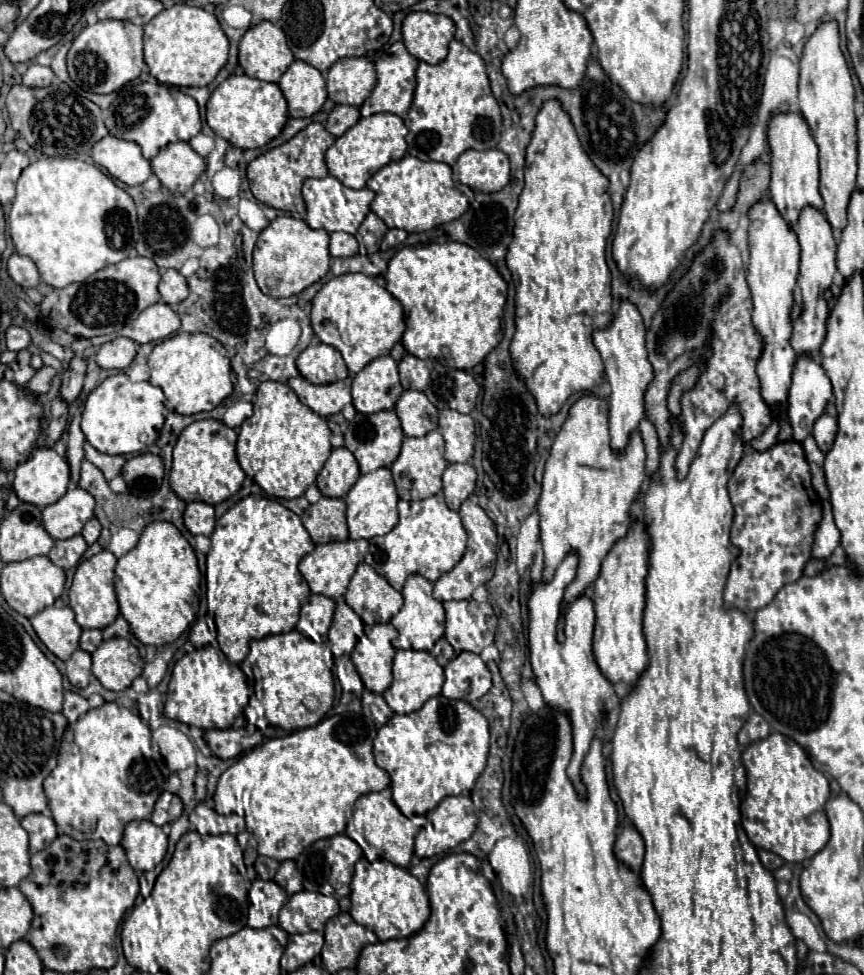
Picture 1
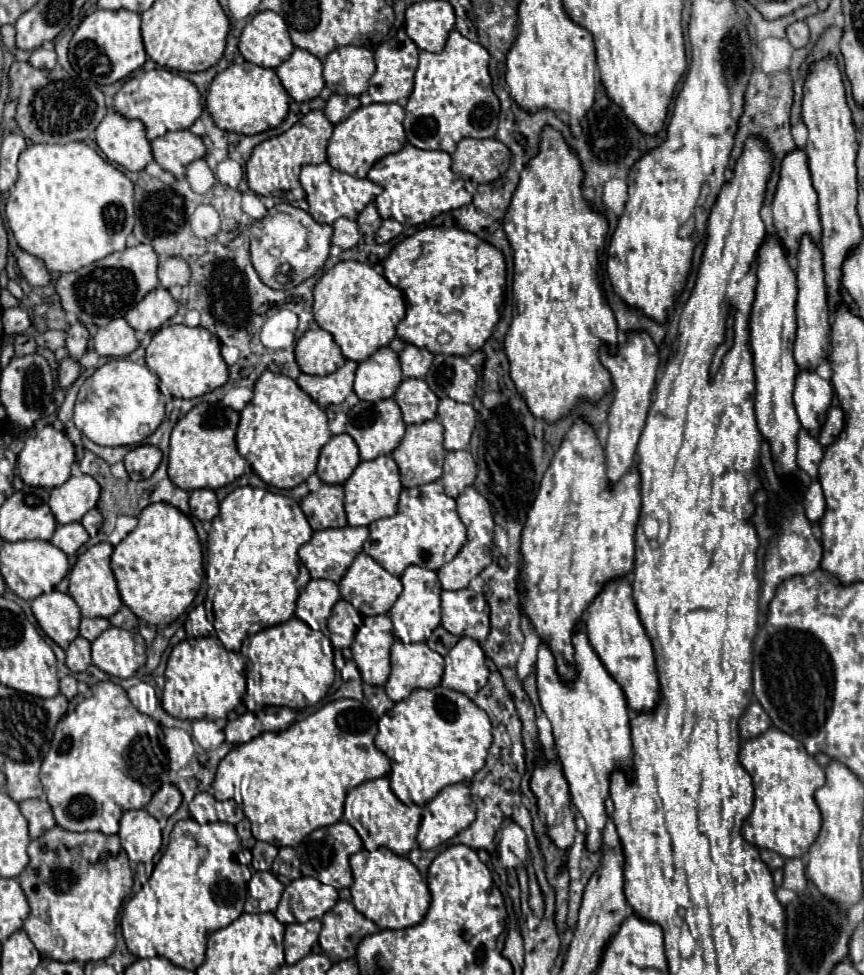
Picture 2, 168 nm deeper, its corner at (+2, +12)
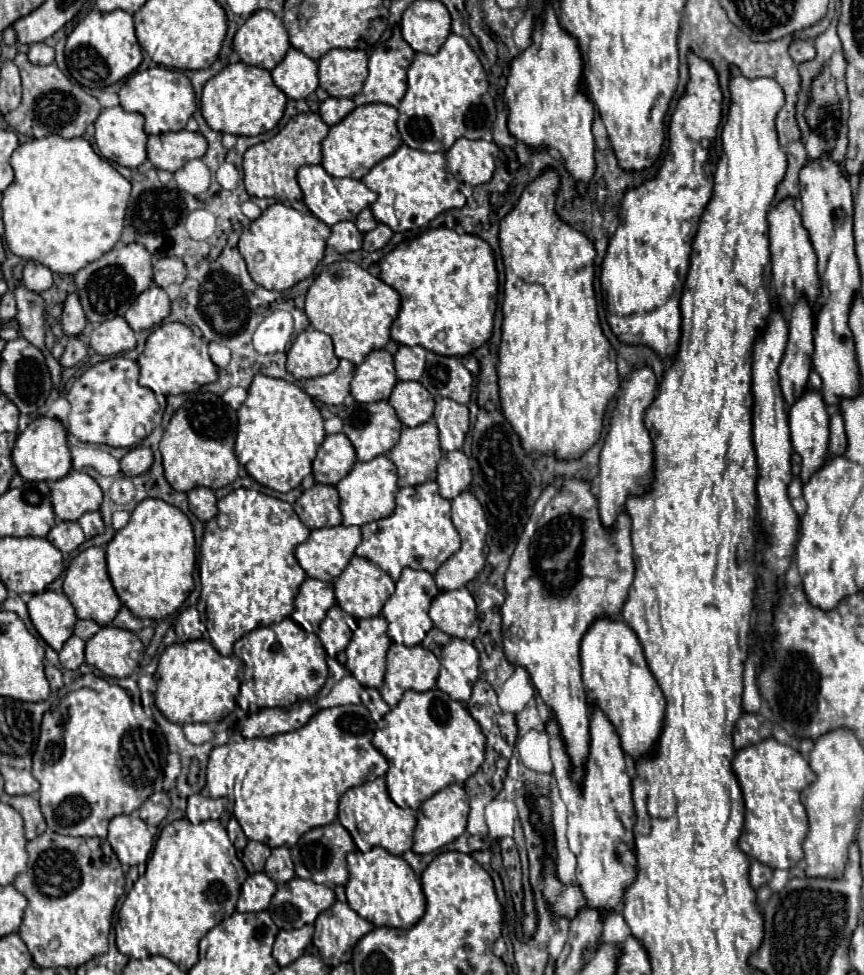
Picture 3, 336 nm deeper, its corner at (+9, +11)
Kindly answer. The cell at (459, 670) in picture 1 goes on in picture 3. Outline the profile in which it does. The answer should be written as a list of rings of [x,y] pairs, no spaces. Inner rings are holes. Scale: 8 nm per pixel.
[[[452,638],[452,642],[442,648],[440,664],[438,688],[452,700],[468,702],[478,680],[478,652],[472,642]]]

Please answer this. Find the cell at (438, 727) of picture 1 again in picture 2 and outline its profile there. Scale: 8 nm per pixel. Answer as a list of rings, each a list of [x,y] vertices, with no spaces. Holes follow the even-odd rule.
[[[441,685],[433,689],[415,689],[407,699],[395,703],[395,707],[379,719],[379,733],[375,737],[377,749],[385,751],[385,755],[391,759],[391,789],[399,801],[407,806],[425,805],[431,801],[431,797],[435,797],[435,793],[439,793],[439,789],[451,783],[469,781],[485,765],[491,741],[491,721],[487,713],[463,693],[445,689]]]

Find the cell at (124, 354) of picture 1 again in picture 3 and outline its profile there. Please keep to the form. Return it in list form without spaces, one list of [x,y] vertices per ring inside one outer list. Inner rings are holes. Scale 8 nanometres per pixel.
[[[120,316],[98,324],[90,334],[90,348],[102,356],[116,356],[136,346],[136,338],[128,322]]]

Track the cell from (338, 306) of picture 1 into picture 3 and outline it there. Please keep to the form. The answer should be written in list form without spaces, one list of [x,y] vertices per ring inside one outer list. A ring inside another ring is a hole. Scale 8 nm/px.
[[[350,260],[334,262],[322,270],[306,294],[306,316],[310,324],[334,340],[338,358],[346,358],[352,364],[360,364],[372,350],[388,344],[390,326],[398,310],[400,294]]]

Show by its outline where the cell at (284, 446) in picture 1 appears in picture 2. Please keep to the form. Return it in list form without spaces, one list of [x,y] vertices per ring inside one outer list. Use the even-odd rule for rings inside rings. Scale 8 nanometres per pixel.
[[[265,371],[257,379],[253,393],[251,403],[241,411],[237,449],[267,485],[293,489],[315,473],[319,451],[331,439],[327,415],[307,393],[303,393],[303,389],[299,389],[297,381],[279,373]]]

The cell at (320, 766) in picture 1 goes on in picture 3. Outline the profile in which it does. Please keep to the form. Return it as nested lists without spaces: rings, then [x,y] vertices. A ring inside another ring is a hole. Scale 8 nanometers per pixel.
[[[358,704],[334,706],[316,712],[302,728],[276,734],[270,738],[250,738],[240,742],[228,742],[216,746],[207,764],[205,790],[210,798],[226,797],[234,803],[233,815],[240,822],[248,840],[262,842],[270,848],[292,848],[302,834],[312,828],[326,826],[336,820],[340,796],[366,780],[376,780],[386,774],[386,758],[372,746],[376,724],[372,722],[368,708]]]

